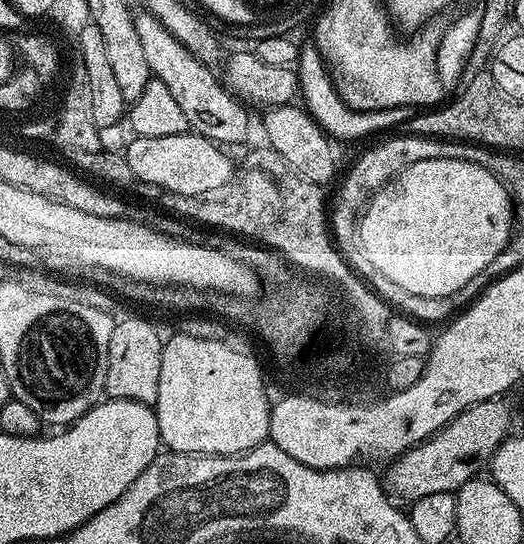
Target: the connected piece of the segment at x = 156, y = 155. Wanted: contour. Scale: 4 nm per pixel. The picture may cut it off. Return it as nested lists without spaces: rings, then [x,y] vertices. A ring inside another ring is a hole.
[[[190,130],[183,134],[167,134],[167,138],[134,135],[126,143],[123,155],[137,182],[159,186],[162,193],[195,195],[219,190],[232,179],[235,164],[229,161],[225,152],[228,151],[216,140],[209,140]]]

